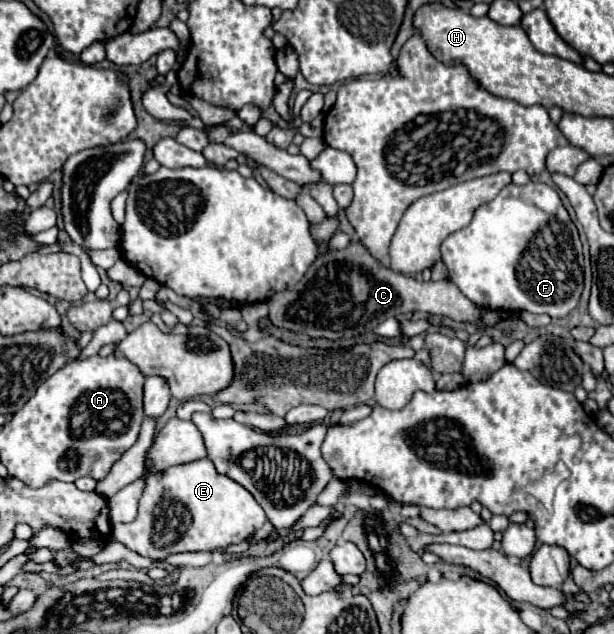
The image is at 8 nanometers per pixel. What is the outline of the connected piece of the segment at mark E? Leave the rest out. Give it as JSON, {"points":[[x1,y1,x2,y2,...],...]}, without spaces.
{"points":[[199,459,199,461,187,463,187,465,169,467,157,475,151,475,147,479,143,497,139,501,137,519,133,523,113,525,113,537,143,557,163,559,173,553,213,551,219,547,227,547,231,543,239,543,253,531,261,529,265,521,267,521,265,511,243,485,229,479,227,475,217,473,209,459]]}

